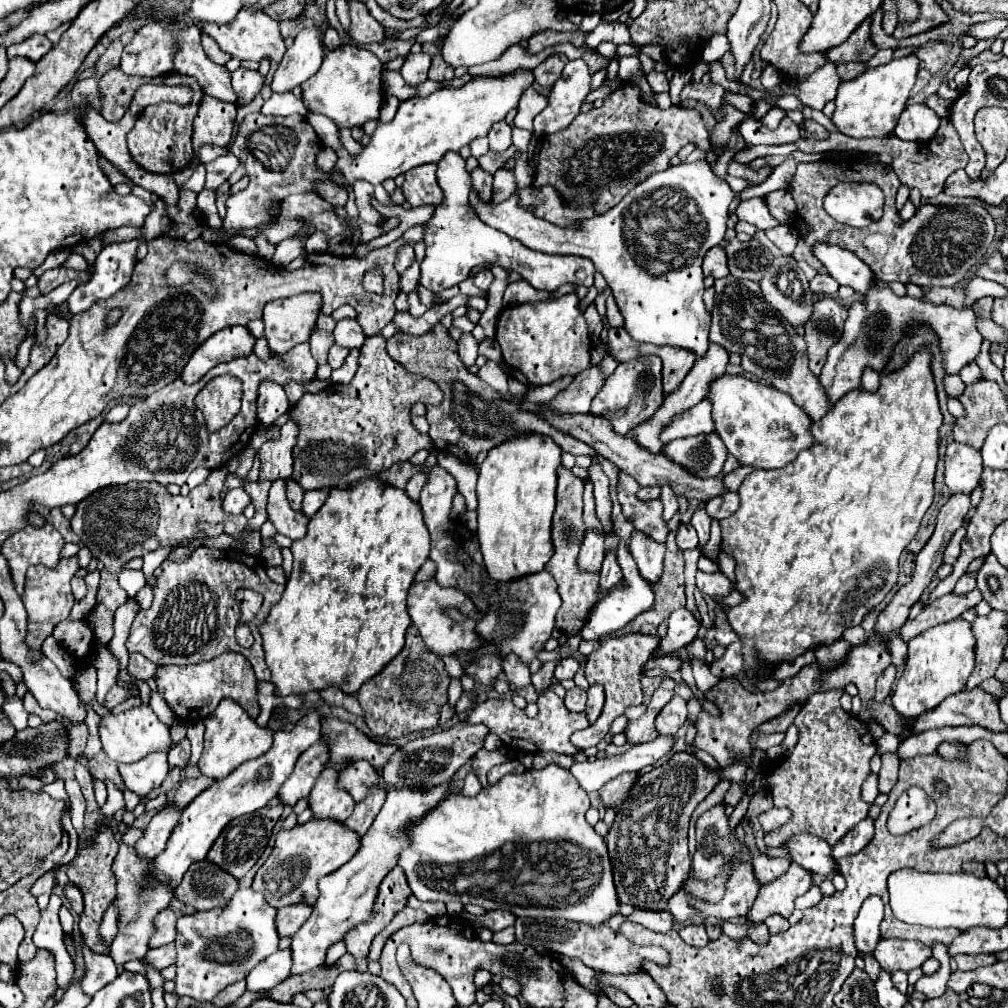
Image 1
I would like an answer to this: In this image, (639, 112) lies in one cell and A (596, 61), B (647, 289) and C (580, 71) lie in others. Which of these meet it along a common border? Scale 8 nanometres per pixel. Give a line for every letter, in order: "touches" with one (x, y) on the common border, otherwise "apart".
A: apart
B: touches (632, 188)
C: touches (562, 128)

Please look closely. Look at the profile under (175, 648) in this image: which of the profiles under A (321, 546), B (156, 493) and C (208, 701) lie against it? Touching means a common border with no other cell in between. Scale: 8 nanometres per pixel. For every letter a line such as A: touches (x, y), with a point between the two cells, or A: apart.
A: touches (261, 634)
B: touches (249, 553)
C: touches (214, 658)

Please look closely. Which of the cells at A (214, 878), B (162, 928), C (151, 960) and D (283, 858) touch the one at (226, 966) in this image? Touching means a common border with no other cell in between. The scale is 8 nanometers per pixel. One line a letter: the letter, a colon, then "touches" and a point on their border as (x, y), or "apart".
A: touches (220, 906)
B: touches (178, 920)
C: touches (175, 952)
D: touches (264, 898)

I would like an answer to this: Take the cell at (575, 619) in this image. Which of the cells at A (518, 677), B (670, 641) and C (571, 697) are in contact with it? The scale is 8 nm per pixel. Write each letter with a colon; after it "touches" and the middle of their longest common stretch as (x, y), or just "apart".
A: apart
B: apart
C: apart

